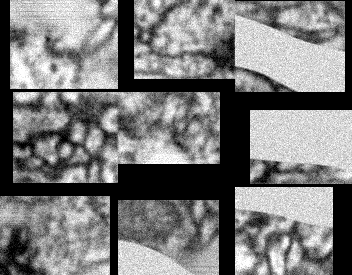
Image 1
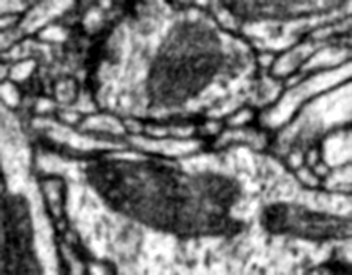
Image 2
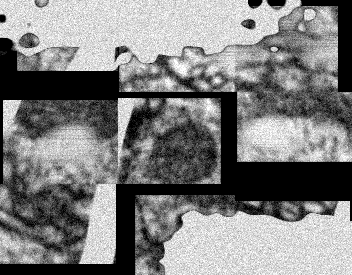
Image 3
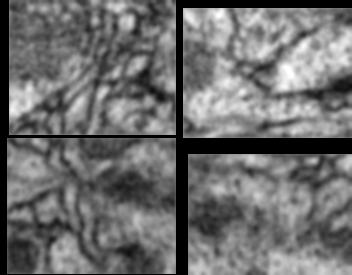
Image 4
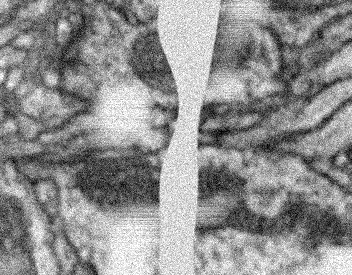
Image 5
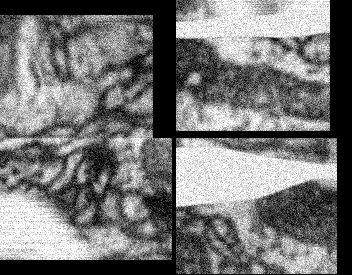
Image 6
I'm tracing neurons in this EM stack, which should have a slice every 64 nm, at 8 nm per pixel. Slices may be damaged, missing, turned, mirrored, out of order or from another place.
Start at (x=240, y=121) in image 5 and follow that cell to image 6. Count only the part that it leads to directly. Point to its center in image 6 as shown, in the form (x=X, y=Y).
(x=63, y=131)

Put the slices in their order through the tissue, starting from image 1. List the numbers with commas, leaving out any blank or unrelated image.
1, 4, 3, 6, 2, 5

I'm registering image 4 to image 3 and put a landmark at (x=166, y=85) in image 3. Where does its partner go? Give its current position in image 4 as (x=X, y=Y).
(x=279, y=177)

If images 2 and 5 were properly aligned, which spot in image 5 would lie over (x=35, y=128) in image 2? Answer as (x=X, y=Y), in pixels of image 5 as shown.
(x=9, y=143)

